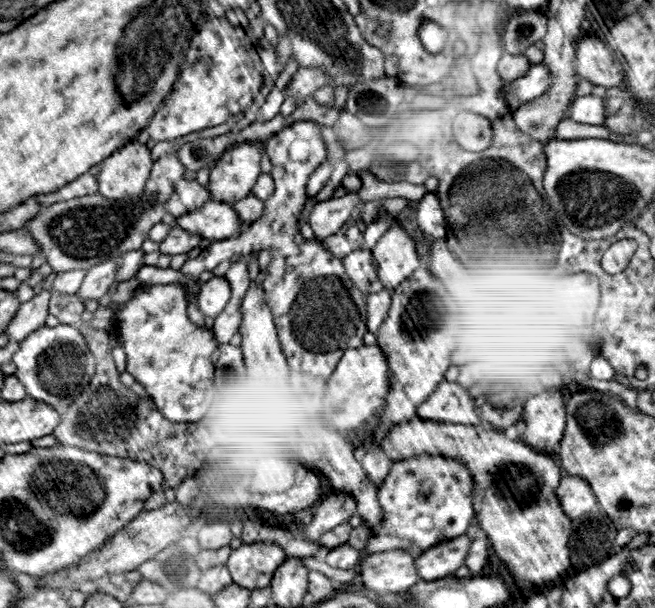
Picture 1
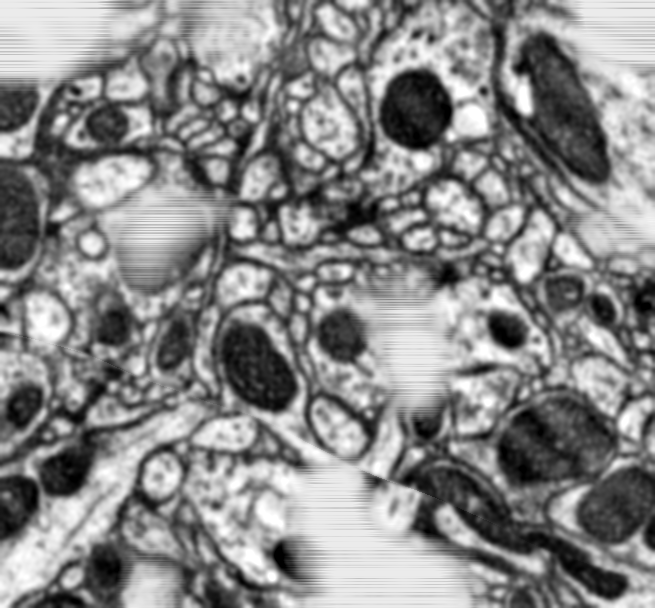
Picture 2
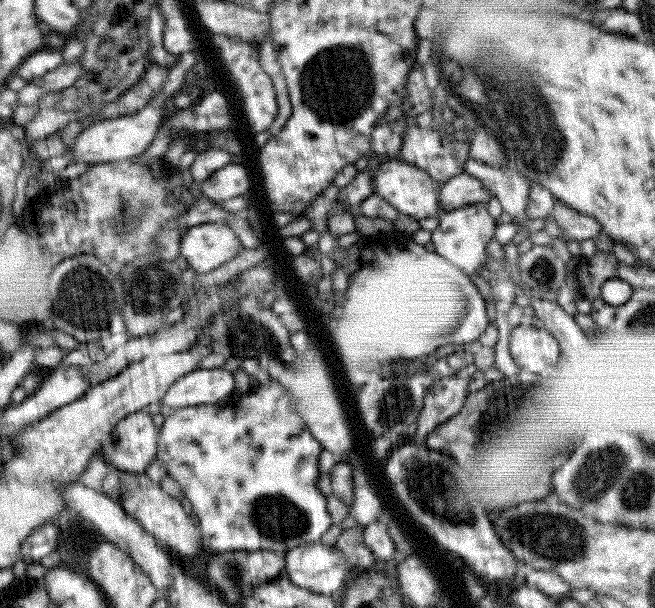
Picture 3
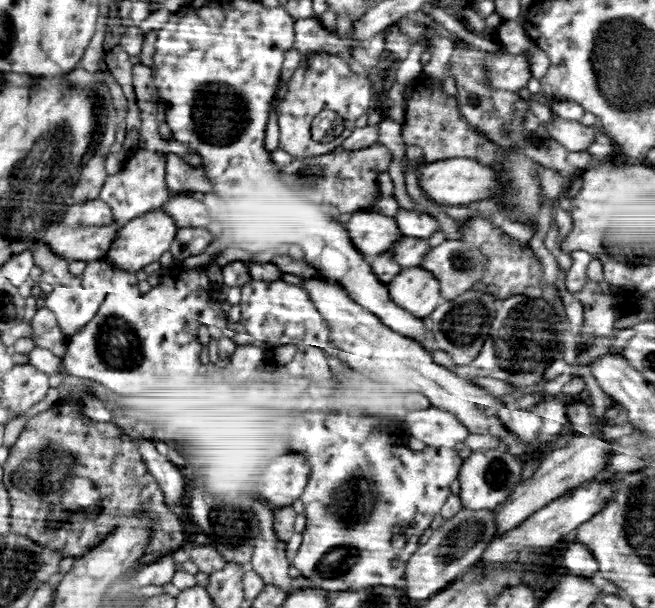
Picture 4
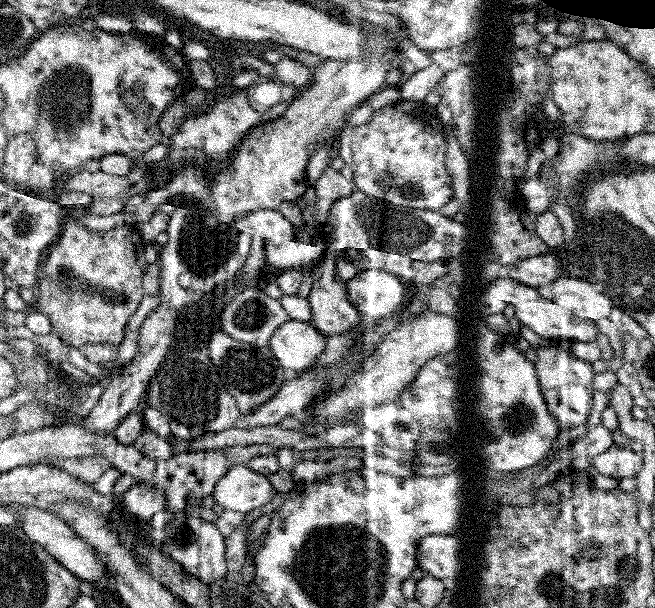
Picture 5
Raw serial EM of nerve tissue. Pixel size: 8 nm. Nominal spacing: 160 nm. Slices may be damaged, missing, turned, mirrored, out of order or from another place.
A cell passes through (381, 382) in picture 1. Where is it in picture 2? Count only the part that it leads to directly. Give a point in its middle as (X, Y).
(347, 435)

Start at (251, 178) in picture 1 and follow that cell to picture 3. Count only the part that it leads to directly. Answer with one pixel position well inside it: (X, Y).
(411, 193)

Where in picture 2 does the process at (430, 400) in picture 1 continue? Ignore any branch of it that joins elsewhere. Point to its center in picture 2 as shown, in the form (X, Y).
(235, 433)

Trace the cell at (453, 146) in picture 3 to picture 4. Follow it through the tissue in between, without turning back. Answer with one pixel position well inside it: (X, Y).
(141, 186)

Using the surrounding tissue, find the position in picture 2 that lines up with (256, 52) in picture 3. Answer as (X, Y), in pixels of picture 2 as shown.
(336, 69)

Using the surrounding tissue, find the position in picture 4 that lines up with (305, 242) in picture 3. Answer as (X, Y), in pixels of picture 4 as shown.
(258, 274)

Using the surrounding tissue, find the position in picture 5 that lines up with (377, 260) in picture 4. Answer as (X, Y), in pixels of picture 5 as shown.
(352, 318)

